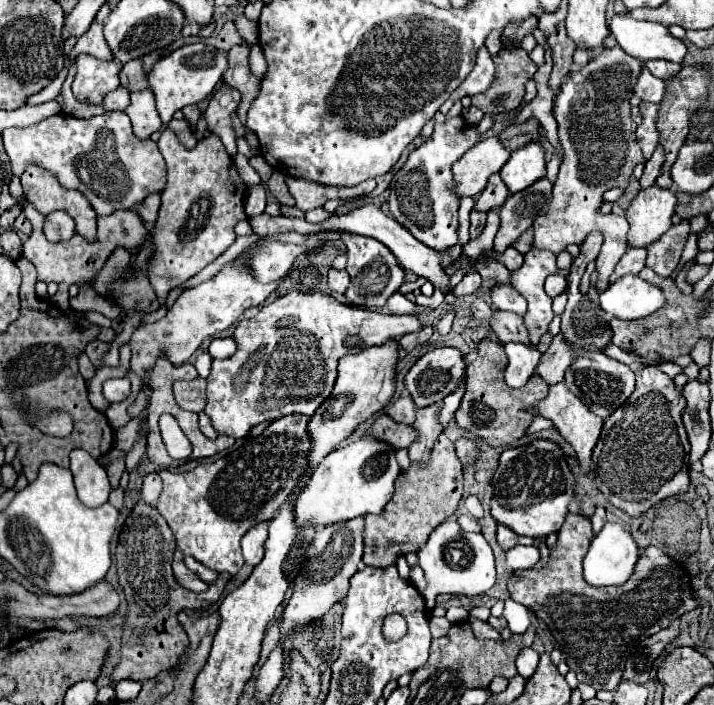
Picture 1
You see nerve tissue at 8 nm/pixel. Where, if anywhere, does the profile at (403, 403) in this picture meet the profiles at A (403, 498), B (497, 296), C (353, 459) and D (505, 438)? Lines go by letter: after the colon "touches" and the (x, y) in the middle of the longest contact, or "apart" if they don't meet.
A: apart
B: apart
C: apart
D: apart

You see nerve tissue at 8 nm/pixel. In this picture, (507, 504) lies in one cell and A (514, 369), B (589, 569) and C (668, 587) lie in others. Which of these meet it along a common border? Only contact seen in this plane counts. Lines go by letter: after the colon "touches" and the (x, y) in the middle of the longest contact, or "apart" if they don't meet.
A: apart
B: apart
C: touches (563, 523)

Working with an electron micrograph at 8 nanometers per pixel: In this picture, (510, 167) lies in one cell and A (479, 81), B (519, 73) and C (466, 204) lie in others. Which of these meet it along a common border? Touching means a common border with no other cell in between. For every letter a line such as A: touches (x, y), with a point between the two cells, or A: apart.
A: apart
B: apart
C: apart

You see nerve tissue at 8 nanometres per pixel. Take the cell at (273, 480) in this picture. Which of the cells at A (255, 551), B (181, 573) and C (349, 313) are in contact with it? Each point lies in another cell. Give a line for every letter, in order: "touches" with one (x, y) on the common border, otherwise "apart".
A: touches (243, 537)
B: touches (180, 549)
C: touches (290, 414)

